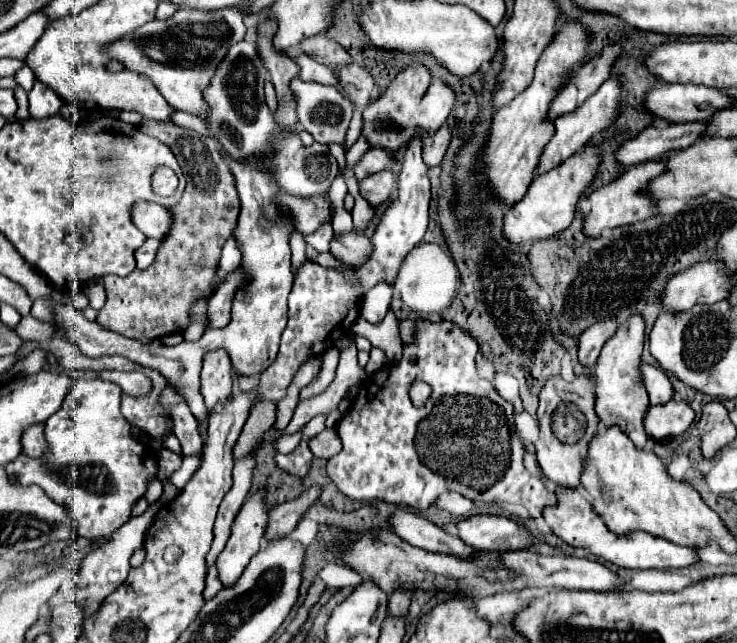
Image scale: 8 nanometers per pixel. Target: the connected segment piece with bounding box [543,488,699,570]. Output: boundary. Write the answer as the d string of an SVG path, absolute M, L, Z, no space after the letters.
M557 488L557 498L561 500L557 506L551 506L543 512L543 518L553 528L555 536L559 536L563 542L567 542L573 548L585 548L597 558L603 558L615 566L631 568L631 570L671 570L671 568L685 568L699 560L697 550L687 546L677 546L667 540L655 538L645 532L631 532L627 536L615 536L607 530L601 516L593 510L593 504L589 496L583 490L569 490L569 488Z

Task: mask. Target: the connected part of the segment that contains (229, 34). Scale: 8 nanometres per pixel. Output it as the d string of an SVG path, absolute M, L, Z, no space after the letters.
M237 6L211 12L179 8L169 20L153 20L133 30L133 34L111 42L103 48L103 52L111 60L119 60L125 70L145 74L157 86L159 94L177 110L205 118L209 106L203 100L203 88L209 84L209 76L213 76L213 70L225 58L227 50L235 42L241 42L243 36L245 24Z

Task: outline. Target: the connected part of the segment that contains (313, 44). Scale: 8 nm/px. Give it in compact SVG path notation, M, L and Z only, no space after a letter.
M315 34L313 38L305 38L299 48L311 56L315 62L323 64L323 66L329 66L329 68L337 68L337 66L345 66L351 62L351 56L349 52L337 44L337 42L331 42L327 40L323 34Z

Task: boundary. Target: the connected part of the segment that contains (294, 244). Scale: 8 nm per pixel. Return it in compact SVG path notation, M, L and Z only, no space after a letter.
M294 231L290 236L291 254L293 254L293 272L305 260L305 240L299 231Z

